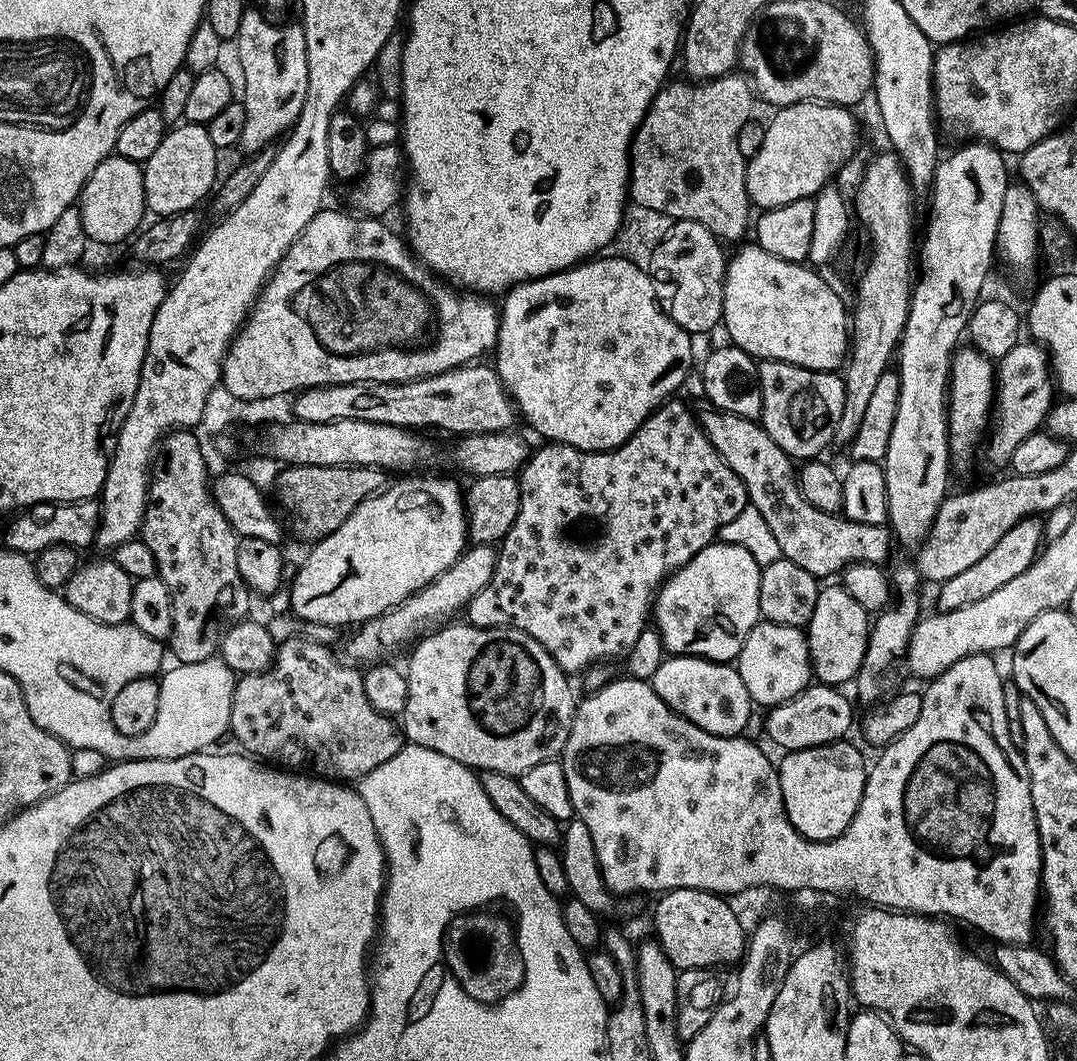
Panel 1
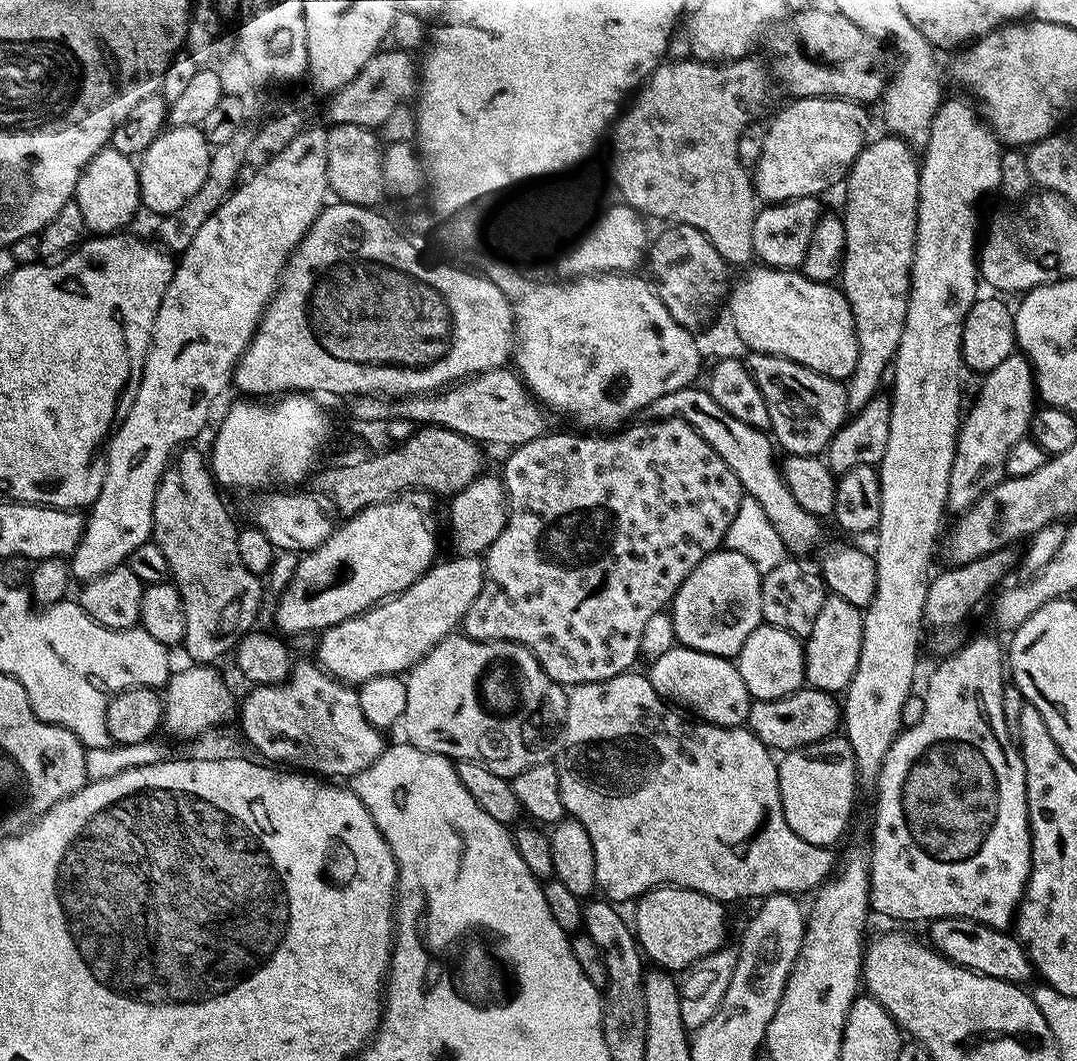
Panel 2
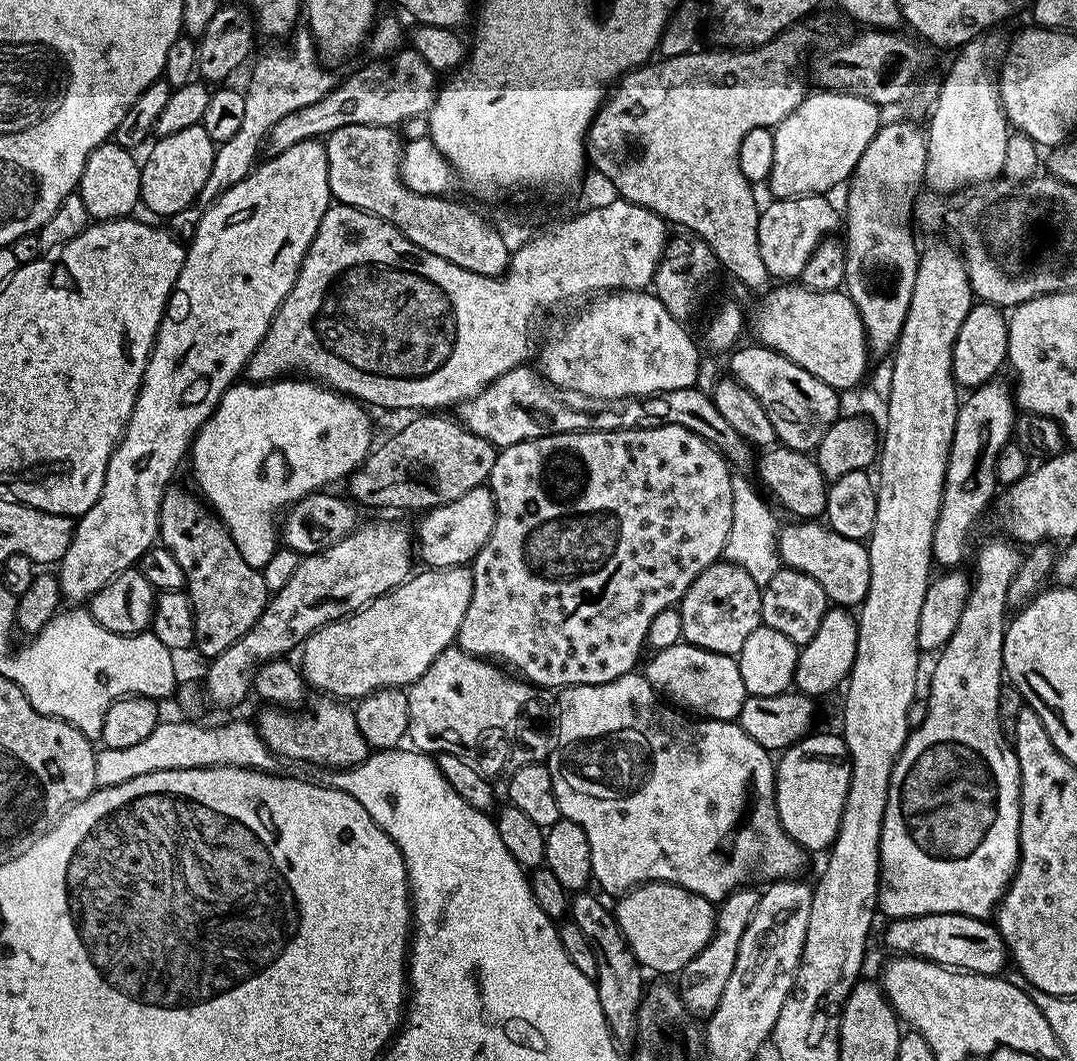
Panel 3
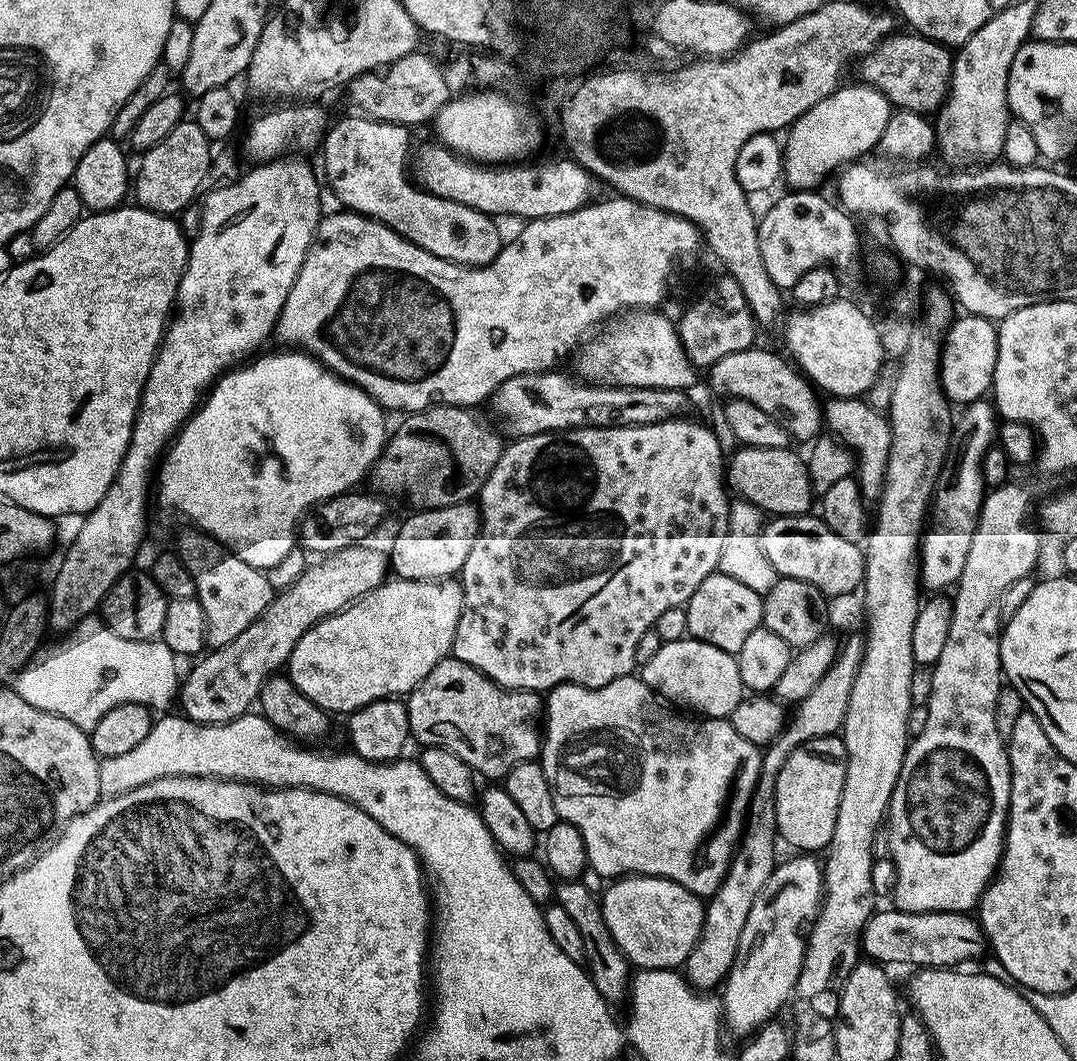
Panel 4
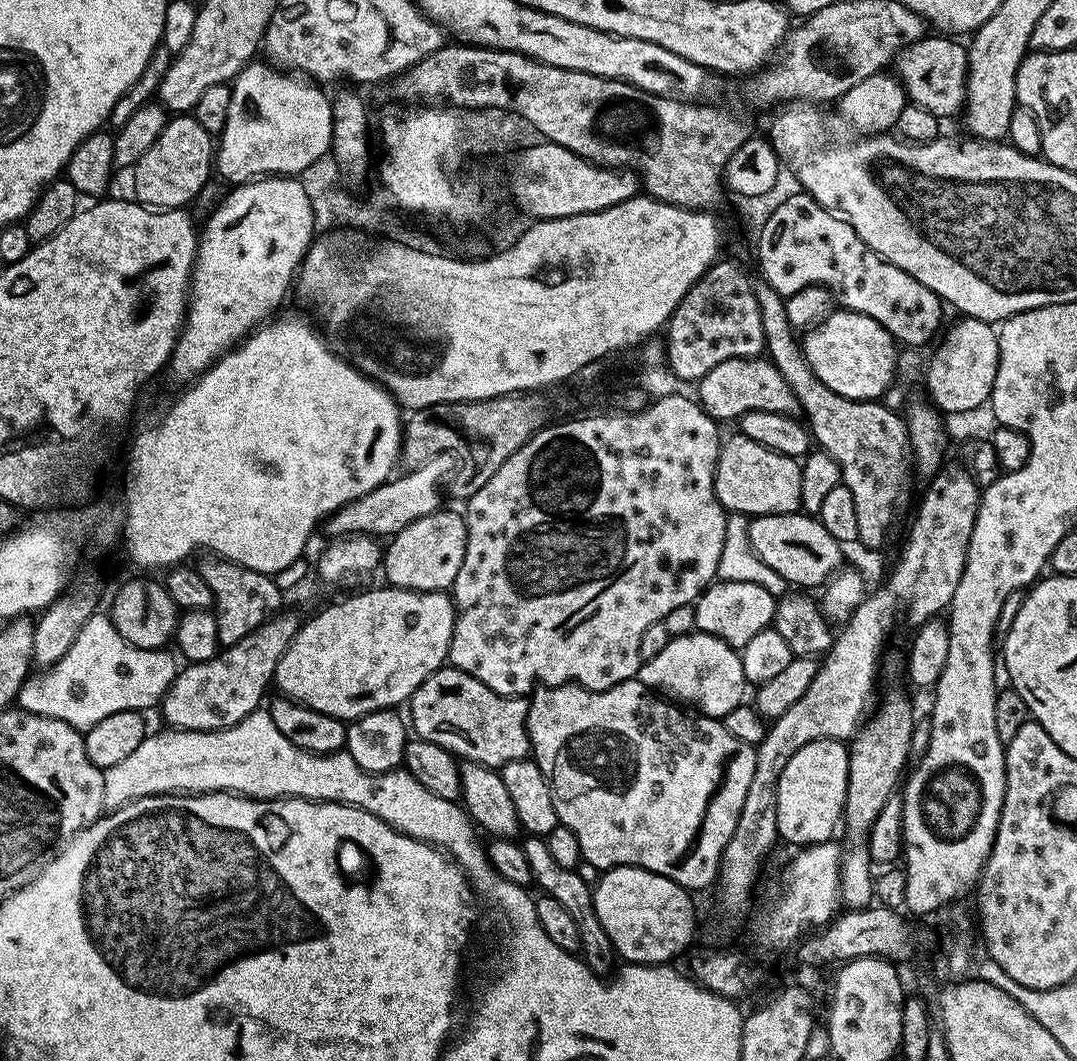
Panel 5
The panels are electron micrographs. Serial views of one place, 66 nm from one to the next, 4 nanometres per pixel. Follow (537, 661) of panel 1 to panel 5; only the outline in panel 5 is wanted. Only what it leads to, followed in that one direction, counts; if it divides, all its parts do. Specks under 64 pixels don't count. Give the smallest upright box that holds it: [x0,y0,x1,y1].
[410,666,529,770]

